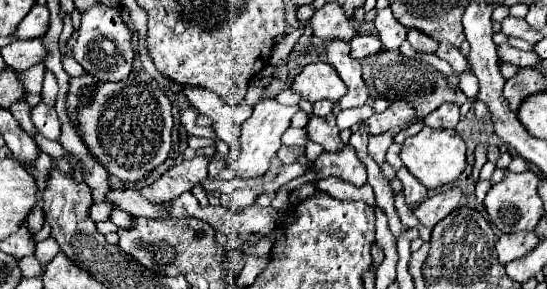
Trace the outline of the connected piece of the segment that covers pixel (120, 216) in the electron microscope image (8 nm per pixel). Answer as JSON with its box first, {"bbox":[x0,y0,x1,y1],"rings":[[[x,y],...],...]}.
{"bbox":[108,210,132,228],"rings":[[[112,210],[112,214],[110,214],[110,218],[108,218],[112,224],[116,224],[116,226],[120,226],[120,228],[126,228],[126,226],[130,226],[130,222],[132,222],[132,216],[130,214],[126,214],[124,210]]]}

